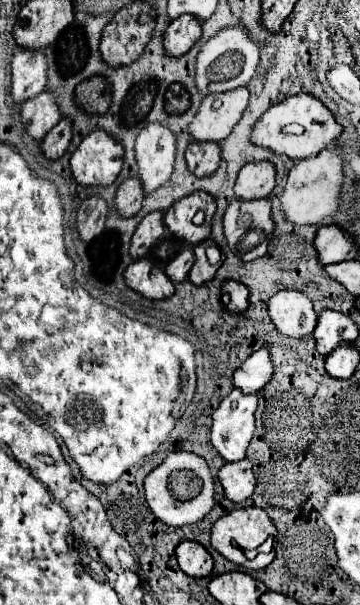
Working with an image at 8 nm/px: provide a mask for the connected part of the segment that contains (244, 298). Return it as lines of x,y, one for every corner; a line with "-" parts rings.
237,280
223,282
223,304
229,312
245,312
249,308
249,290

